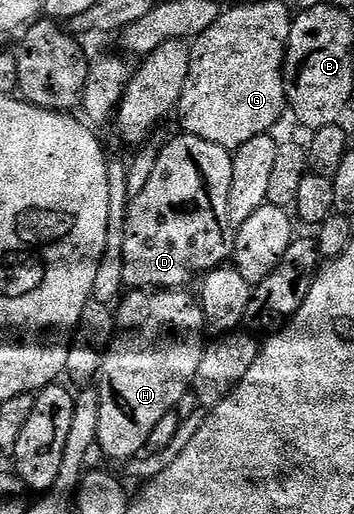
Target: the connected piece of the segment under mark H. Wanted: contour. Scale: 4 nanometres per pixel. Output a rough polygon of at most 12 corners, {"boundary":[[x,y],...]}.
{"boundary":[[130,293],[96,383],[99,452],[129,461],[191,394],[201,306]]}

